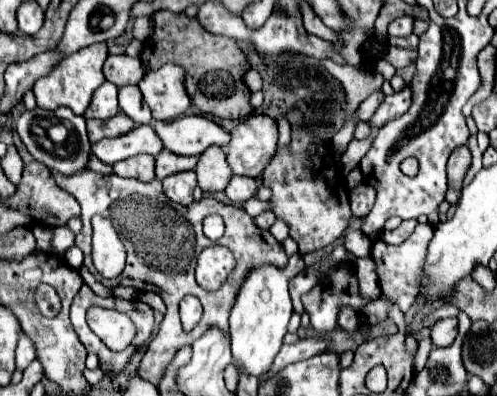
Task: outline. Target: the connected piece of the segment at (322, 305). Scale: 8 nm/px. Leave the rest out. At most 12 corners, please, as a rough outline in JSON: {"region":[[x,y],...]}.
{"region":[[311,291],[301,295],[319,335],[337,329],[339,311],[353,307],[359,311],[371,299],[363,295],[323,297],[313,303]]}

